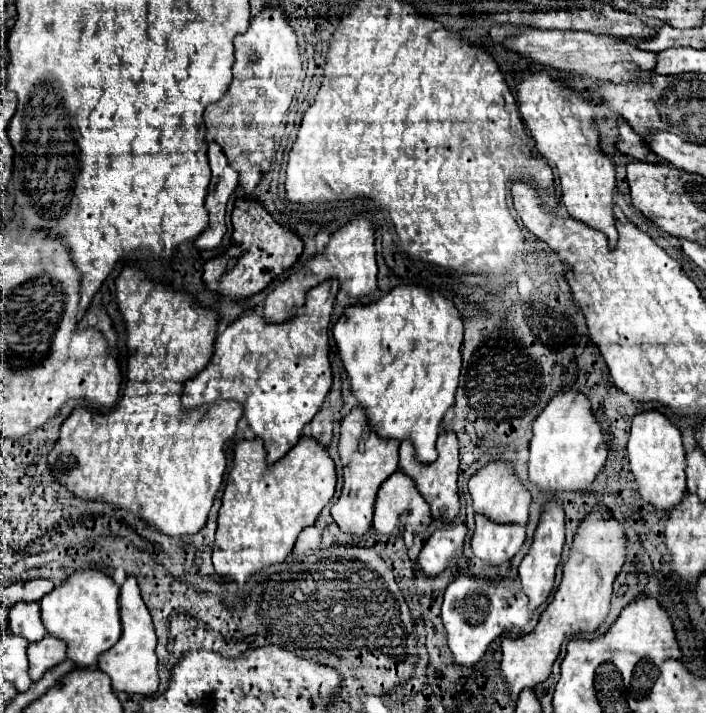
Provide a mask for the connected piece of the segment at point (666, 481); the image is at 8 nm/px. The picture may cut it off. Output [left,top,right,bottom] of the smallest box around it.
[626,411,686,509]

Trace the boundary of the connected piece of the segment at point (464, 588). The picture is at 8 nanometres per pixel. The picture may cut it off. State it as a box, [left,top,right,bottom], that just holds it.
[442,573,532,663]

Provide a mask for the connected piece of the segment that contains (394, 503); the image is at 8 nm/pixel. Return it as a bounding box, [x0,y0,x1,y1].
[372,469,432,535]

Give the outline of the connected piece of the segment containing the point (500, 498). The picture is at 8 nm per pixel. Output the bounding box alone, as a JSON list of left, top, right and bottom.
[468,461,530,525]

